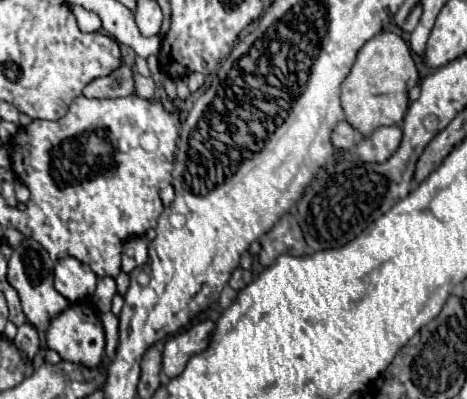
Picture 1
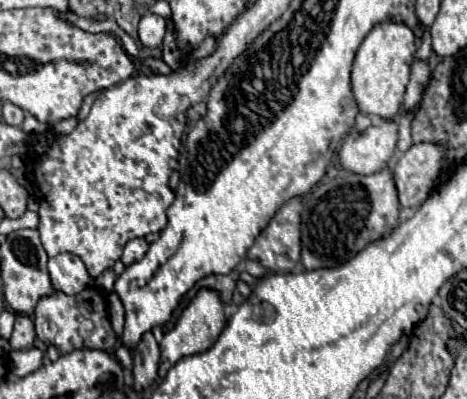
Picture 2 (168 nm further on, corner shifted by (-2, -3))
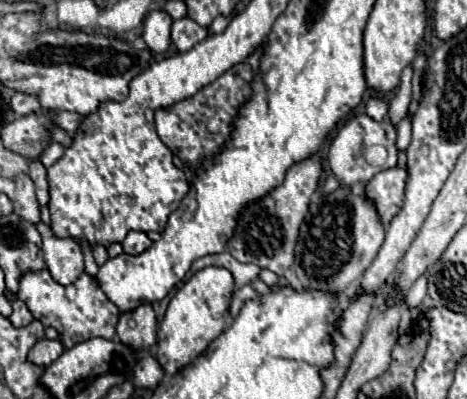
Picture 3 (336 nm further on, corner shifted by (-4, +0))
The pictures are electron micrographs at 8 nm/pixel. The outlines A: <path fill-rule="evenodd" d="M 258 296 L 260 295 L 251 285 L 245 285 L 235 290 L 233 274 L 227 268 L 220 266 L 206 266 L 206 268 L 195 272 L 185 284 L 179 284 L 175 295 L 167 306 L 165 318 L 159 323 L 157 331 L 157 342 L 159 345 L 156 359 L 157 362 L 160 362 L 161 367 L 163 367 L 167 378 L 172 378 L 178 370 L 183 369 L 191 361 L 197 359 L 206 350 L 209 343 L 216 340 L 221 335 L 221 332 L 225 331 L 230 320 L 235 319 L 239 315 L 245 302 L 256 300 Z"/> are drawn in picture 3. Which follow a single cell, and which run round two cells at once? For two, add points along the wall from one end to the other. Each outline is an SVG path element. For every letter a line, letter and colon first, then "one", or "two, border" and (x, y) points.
A: two, border (235, 290), (231, 294), (229, 302), (228, 311), (231, 318)

